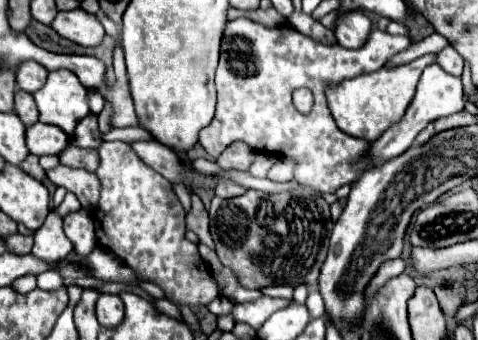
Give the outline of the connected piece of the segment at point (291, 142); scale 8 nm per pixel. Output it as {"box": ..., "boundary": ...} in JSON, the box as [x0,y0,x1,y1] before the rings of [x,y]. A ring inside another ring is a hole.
{"box":[200,18,412,192],"boundary":[[[236,18],[226,24],[222,46],[220,46],[220,64],[216,70],[216,92],[218,92],[218,102],[216,102],[216,114],[212,122],[200,130],[200,144],[206,148],[206,152],[216,160],[224,148],[228,148],[232,142],[242,140],[250,148],[258,152],[270,152],[270,154],[280,154],[280,156],[290,156],[298,162],[294,178],[302,184],[308,184],[320,192],[334,192],[342,184],[350,184],[358,178],[356,166],[348,166],[368,142],[352,138],[344,134],[328,108],[326,102],[326,90],[334,88],[346,78],[356,78],[360,74],[376,72],[380,70],[388,58],[392,58],[398,52],[404,52],[412,46],[412,40],[408,36],[392,36],[388,32],[372,30],[368,36],[368,42],[358,48],[358,50],[346,50],[342,46],[324,46],[314,42],[312,38],[300,34],[294,28],[278,26],[278,28],[264,28],[258,22],[252,22],[248,18]],[[296,88],[310,88],[314,94],[314,108],[310,114],[300,114],[294,104],[292,104],[292,92]]]}

